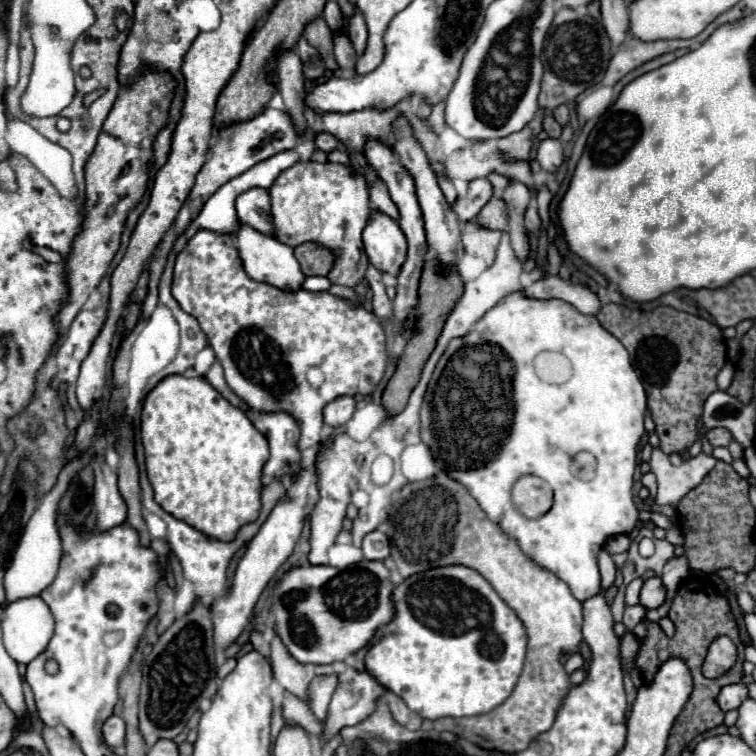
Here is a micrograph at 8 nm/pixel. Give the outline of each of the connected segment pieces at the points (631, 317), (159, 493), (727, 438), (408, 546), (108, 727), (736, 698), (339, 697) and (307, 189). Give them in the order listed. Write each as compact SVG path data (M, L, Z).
M606 304L596 314L602 328L616 336L630 354L634 370L648 396L648 410L656 424L660 448L666 454L682 452L698 436L704 398L716 392L716 374L726 364L726 342L722 330L704 318L656 308L652 312L628 310L618 304Z
M182 374L166 376L144 398L140 418L148 480L158 504L162 504L166 512L178 520L186 520L186 524L198 528L202 534L224 542L232 540L242 524L258 518L260 474L268 460L268 442L246 414L232 406L206 378L184 378Z
M714 428L708 432L708 442L712 446L728 446L732 442L732 436L726 428Z
M438 472L430 480L406 484L398 496L400 498L390 506L388 518L390 556L394 558L398 572L406 578L414 572L440 566L468 566L492 584L498 596L522 620L528 634L526 668L522 670L512 696L488 714L438 718L434 720L434 730L454 732L486 750L508 754L526 750L536 736L550 730L566 692L572 688L560 656L578 652L578 644L582 642L582 602L572 596L566 582L526 556L522 548L518 548L518 542L506 536L502 528L482 512L466 488L462 488L458 480L450 480L446 472Z
M110 716L102 726L104 740L110 748L124 744L124 732L126 732L126 726L124 726L124 720L120 716Z
M730 684L730 686L724 686L718 694L718 706L722 708L722 712L728 712L728 710L734 710L742 704L742 700L748 698L748 690L746 690L746 684Z
M346 668L338 680L340 684L332 696L334 704L330 704L328 716L324 720L324 742L336 736L344 724L354 726L366 720L376 710L376 702L386 692L386 688L378 684L374 676L354 668Z
M296 162L274 180L268 194L276 240L282 244L316 242L334 256L334 266L328 272L332 284L354 288L362 282L366 274L358 272L358 262L364 254L362 230L372 212L368 206L368 184L364 174L354 172L350 164Z

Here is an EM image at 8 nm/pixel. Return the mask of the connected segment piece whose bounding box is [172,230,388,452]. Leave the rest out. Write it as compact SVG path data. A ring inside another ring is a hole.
M198 230L190 240L188 244L184 246L184 250L176 256L176 264L174 264L174 278L172 278L172 296L176 298L176 302L180 304L180 308L194 316L202 328L202 332L206 334L208 338L208 344L212 346L214 354L216 354L216 360L222 364L224 368L224 376L226 376L226 382L228 386L254 410L260 410L260 412L272 412L272 410L284 410L284 412L290 412L298 424L300 424L300 442L298 442L298 450L304 452L306 448L310 446L318 446L320 444L320 434L322 434L322 408L338 398L338 396L344 396L344 394L370 394L376 384L382 380L382 374L384 374L384 368L386 368L386 362L388 362L388 356L386 356L386 336L384 336L384 330L380 326L380 320L372 314L372 312L366 312L362 306L352 306L350 302L342 300L342 298L336 298L328 292L306 292L306 290L296 290L296 292L284 292L280 288L274 288L270 284L264 284L264 282L256 282L252 278L246 276L244 268L242 268L242 262L240 262L240 256L238 256L238 250L234 248L234 236L232 234L218 234L218 232L208 232L208 230ZM312 368L318 368L318 384L312 384L308 374Z

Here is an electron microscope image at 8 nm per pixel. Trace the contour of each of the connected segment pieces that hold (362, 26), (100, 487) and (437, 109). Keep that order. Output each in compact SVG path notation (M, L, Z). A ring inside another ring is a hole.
M354 8L354 16L348 20L348 36L350 36L356 52L362 54L366 40L368 40L368 30L366 30L366 20L364 20L360 8Z
M104 454L92 458L96 528L110 530L126 520L126 502L116 488L116 472L106 464Z
M438 102L434 108L432 108L432 114L430 114L430 118L428 118L428 124L432 126L432 130L436 132L436 134L440 134L442 130L444 130L444 102Z

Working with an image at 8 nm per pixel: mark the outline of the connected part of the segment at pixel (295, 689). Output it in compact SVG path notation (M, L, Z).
M274 636L270 644L270 662L274 670L274 680L290 694L306 702L306 688L310 688L308 668L304 664L298 664L298 660L294 660L290 652L286 652L286 646L278 636Z

